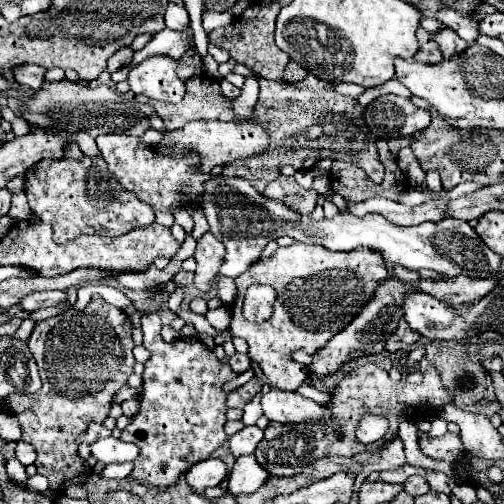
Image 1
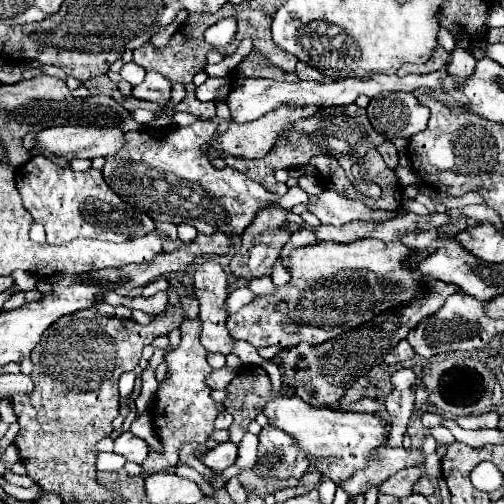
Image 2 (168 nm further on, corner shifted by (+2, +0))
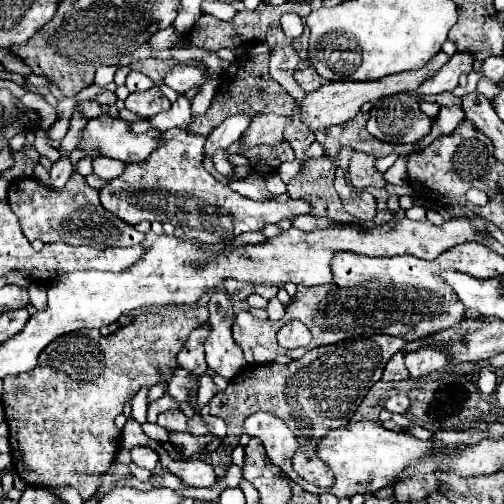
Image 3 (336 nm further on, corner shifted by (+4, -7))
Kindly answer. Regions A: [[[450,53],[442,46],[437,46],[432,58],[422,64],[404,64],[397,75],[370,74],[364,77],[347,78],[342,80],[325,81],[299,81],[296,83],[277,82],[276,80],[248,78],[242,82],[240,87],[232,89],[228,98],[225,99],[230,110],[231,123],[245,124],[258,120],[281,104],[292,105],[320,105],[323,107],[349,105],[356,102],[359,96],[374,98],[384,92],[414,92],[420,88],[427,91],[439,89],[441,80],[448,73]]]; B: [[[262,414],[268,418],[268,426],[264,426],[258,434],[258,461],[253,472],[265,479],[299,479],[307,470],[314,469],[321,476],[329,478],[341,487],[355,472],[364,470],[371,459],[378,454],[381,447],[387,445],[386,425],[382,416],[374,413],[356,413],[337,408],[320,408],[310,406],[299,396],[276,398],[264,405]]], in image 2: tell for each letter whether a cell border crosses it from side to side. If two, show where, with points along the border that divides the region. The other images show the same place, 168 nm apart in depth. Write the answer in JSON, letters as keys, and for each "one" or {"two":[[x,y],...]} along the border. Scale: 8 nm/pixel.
{"A":{"two":[[446,66],[444,65],[440,69],[425,74],[399,74]]},"B":{"two":[[269,425],[282,429],[294,441],[309,462],[310,467]]}}

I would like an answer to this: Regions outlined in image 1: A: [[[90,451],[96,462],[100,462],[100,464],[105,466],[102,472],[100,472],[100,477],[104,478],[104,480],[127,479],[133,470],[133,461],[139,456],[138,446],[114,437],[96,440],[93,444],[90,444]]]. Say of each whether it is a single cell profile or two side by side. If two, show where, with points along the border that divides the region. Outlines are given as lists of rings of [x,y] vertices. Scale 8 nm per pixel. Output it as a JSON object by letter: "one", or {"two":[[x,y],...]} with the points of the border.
{"A":{"two":[[132,463],[130,461],[114,462],[105,466]]}}

